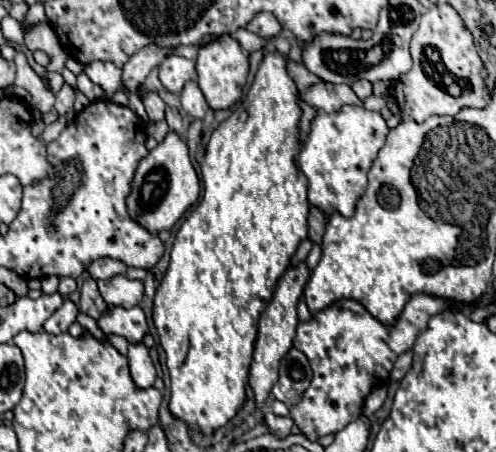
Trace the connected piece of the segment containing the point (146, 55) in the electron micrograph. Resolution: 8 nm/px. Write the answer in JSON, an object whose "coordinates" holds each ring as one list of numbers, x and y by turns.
{"coordinates":[[155,44,145,46,143,50,139,50,135,56,131,56,131,60,121,68,121,76,123,76,123,88,129,96,129,108,139,114,145,122,147,122,147,112,143,108,143,102,137,94,139,84,147,78,147,74,163,60,167,58,167,54,171,52,171,48,159,48]]}

